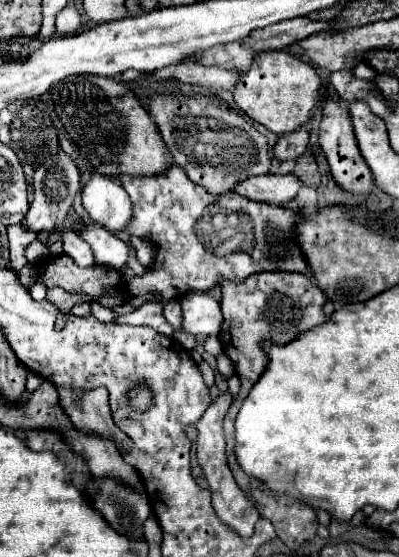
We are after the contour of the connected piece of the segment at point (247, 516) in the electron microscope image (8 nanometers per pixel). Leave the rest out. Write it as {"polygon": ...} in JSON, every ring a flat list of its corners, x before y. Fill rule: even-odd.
{"polygon":[[226,391,216,401,212,401,208,405,208,409,204,411,202,419,198,419,198,423,194,423,194,429,196,429,196,457,198,457,200,467,204,469,206,481,210,485,212,507,214,507,216,515,220,517,222,523,230,525,234,531,248,537,254,531,254,525,260,519,260,515,258,515,254,503,252,503,252,499,236,485,236,481,234,481,234,477,228,469,228,463,226,463,226,441,224,441,222,419,224,419,230,403,232,403,232,395]]}

